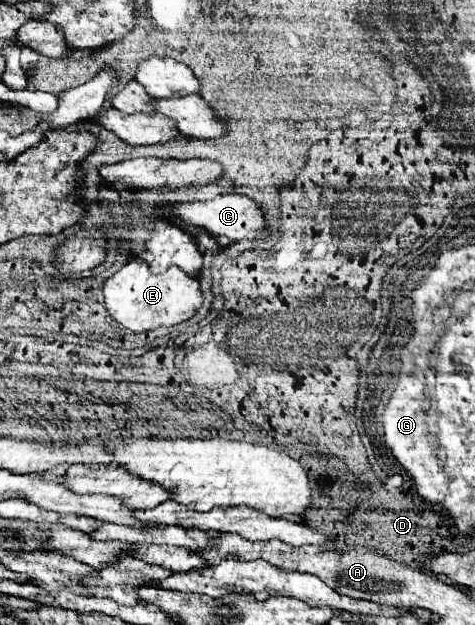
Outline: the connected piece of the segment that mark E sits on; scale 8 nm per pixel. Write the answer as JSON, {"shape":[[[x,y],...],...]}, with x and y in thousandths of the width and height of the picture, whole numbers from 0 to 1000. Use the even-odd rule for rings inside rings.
{"shape":[[[274,414],[257,430],[248,430],[248,437],[219,450],[219,478],[236,510],[278,533],[299,533],[404,507],[425,485],[425,469],[417,446],[396,443],[371,424],[362,424],[345,440],[320,440],[303,418]]]}

